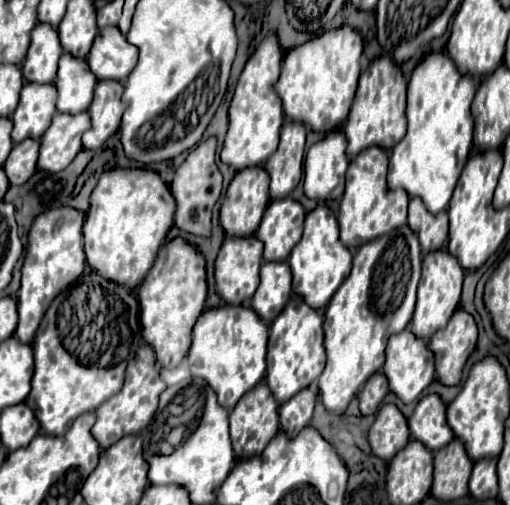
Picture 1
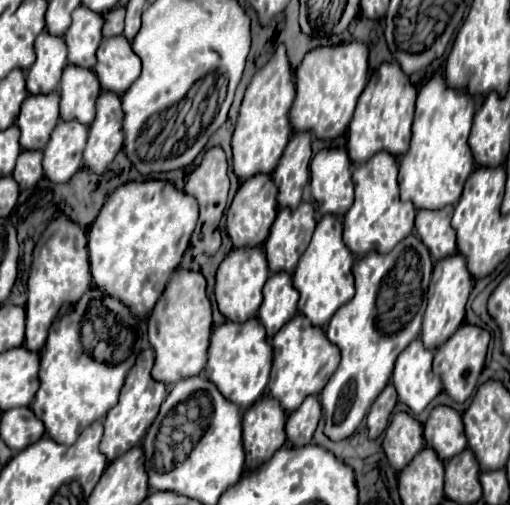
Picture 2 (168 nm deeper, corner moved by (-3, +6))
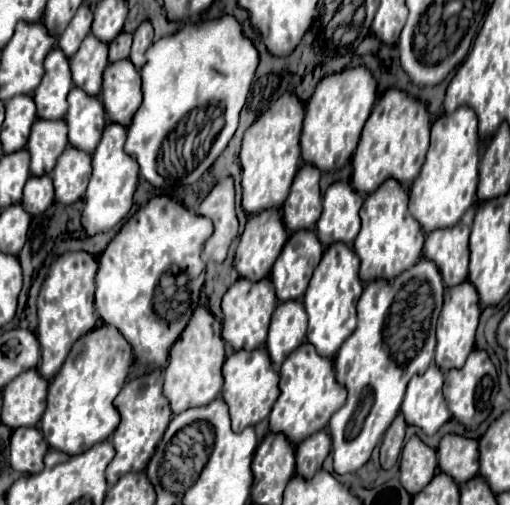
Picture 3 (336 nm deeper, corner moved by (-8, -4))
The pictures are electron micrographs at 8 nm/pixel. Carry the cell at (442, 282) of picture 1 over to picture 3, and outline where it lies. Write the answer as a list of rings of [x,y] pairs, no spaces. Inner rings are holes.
[[[469,280],[445,290],[443,308],[437,320],[437,348],[435,348],[435,364],[443,372],[463,366],[465,358],[475,348],[475,330],[479,324],[479,314],[481,314],[479,296],[477,296],[475,286]]]

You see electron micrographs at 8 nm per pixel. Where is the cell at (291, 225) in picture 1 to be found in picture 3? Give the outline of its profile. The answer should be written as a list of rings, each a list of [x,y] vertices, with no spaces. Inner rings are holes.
[[[295,230],[289,236],[269,276],[279,302],[301,298],[321,254],[323,246],[315,230]]]

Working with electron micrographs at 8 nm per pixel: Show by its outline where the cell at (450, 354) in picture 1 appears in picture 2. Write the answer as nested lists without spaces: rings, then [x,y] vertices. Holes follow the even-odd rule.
[[[464,324],[456,330],[456,334],[446,344],[442,344],[434,352],[434,372],[440,374],[442,384],[444,384],[444,392],[454,402],[466,402],[468,398],[474,396],[474,392],[478,388],[478,378],[484,370],[488,344],[490,344],[490,334],[486,330],[472,326],[472,324]]]

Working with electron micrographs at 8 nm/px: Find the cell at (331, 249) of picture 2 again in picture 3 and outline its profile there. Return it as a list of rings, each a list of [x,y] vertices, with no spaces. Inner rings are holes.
[[[345,242],[331,244],[311,276],[311,282],[303,296],[303,306],[309,316],[307,340],[315,346],[317,354],[333,358],[341,342],[355,330],[357,324],[357,300],[363,292],[363,282],[359,278],[359,258]]]

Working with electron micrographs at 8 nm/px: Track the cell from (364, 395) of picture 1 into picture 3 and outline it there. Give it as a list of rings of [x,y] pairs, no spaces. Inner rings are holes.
[[[397,414],[391,426],[385,430],[381,438],[381,446],[379,446],[379,458],[383,468],[391,468],[397,462],[405,442],[405,426],[407,426],[405,420],[401,418],[401,414]]]

